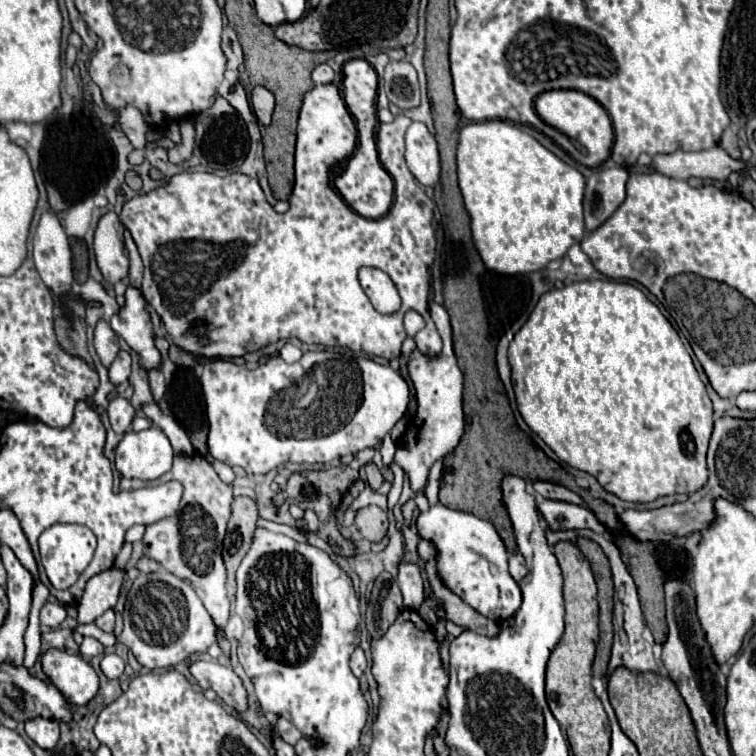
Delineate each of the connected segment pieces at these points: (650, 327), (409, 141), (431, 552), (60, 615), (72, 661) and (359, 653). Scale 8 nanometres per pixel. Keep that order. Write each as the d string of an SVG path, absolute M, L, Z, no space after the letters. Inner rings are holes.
M581 280L581 282L571 282L563 288L549 290L547 294L539 298L527 322L515 334L509 346L509 364L513 370L517 406L519 406L519 412L525 424L557 454L561 462L595 476L607 492L627 502L651 502L659 496L697 492L697 488L705 484L707 480L705 454L707 454L707 444L709 444L709 436L713 430L711 398L707 396L705 384L701 382L699 372L689 352L685 350L679 334L675 332L671 322L663 316L663 312L637 286L629 282L615 282L615 280Z
M413 122L405 132L405 160L411 174L423 186L435 186L439 182L437 142L421 122Z
M419 540L417 554L421 560L433 560L435 558L435 546L429 540Z
M47 602L41 608L41 624L49 626L49 628L57 628L61 622L65 620L65 608L55 604L55 602Z
M47 650L43 654L43 672L75 706L85 706L99 690L99 676L91 664L65 650Z
M357 648L351 656L349 666L353 674L359 678L368 666L367 658L365 654L363 654L363 650L361 650L361 648Z

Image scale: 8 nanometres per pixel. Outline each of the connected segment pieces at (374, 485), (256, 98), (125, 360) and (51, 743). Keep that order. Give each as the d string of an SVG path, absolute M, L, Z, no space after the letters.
M367 464L367 466L365 466L365 470L367 470L367 484L369 484L369 488L377 492L377 490L379 490L379 486L383 484L383 476L381 476L379 468L377 468L375 464Z
M263 86L253 88L253 92L251 92L251 106L253 106L253 112L255 112L257 120L263 126L267 126L271 122L271 114L273 114L273 108L275 108L273 94L267 88L263 88Z
M121 350L115 362L109 366L109 380L113 386L119 386L121 382L127 382L129 374L131 374L131 356L129 352Z
M27 720L25 732L43 750L53 750L59 742L59 724L55 720Z

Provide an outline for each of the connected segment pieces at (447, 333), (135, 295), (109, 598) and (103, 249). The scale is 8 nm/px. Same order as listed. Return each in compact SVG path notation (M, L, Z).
M432 301L429 305L431 318L433 319L441 338L443 338L443 352L439 358L427 358L421 352L413 352L409 356L409 378L415 386L415 398L417 400L417 413L414 424L417 432L409 432L402 438L402 444L397 446L395 462L405 470L411 490L417 494L415 504L421 512L429 510L427 496L423 494L427 476L431 466L455 450L459 444L463 432L465 432L465 418L463 418L463 374L457 366L457 358L454 353L453 342L451 342L451 325L449 314L446 309Z
M127 286L125 304L111 316L111 328L139 354L139 364L145 372L161 368L161 354L155 346L153 322L147 312L147 300L135 286Z
M109 568L97 576L93 576L85 588L83 598L77 604L77 622L89 624L95 622L105 610L115 608L119 588L121 588L123 572L117 568Z
M107 212L95 228L95 258L107 282L127 278L129 252L123 242L123 224L115 212Z

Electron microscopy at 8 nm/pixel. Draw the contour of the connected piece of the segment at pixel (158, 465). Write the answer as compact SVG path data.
M159 428L125 432L115 448L115 468L123 478L155 480L169 472L173 448Z

